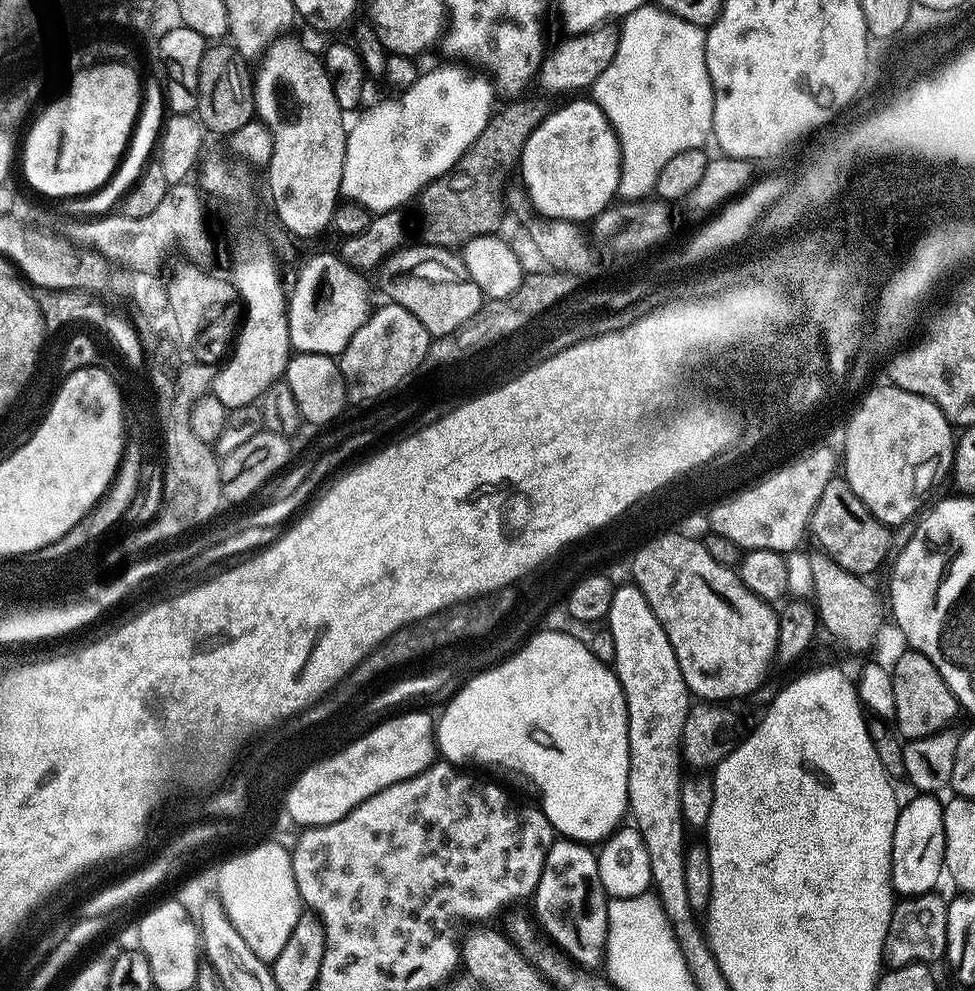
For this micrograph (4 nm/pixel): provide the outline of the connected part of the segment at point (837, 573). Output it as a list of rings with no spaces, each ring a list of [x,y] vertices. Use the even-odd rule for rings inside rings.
[[[814,548],[808,556],[808,570],[814,588],[814,607],[821,627],[827,632],[834,630],[838,634],[836,642],[852,652],[864,652],[874,642],[886,620],[884,606],[875,590],[861,576],[838,566],[828,554]]]

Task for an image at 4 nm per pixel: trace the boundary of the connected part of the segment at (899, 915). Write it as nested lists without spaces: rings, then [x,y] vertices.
[[[933,890],[921,896],[910,896],[895,901],[888,933],[884,939],[884,964],[889,969],[901,968],[907,964],[935,965],[935,960],[943,961],[948,951],[946,942],[946,914],[948,900],[939,896],[939,891]]]

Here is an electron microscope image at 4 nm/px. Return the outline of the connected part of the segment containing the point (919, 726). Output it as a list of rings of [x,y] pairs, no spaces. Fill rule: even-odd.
[[[904,650],[896,660],[896,665],[891,665],[892,681],[894,682],[894,725],[904,735],[905,741],[921,740],[935,732],[945,731],[948,724],[958,713],[958,705],[950,686],[938,674],[938,666],[930,662],[920,652]]]

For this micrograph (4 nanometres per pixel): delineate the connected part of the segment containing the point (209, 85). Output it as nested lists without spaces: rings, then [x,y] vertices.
[[[216,42],[211,46],[205,47],[204,57],[202,58],[202,66],[196,75],[196,112],[198,113],[200,120],[203,122],[205,129],[207,129],[209,133],[217,132],[221,138],[227,138],[232,134],[232,132],[242,129],[242,126],[246,126],[247,123],[254,120],[254,117],[256,116],[256,90],[254,87],[254,72],[251,67],[248,69],[248,64],[249,61],[245,59],[245,57],[241,56],[240,51],[233,48],[231,43]]]

